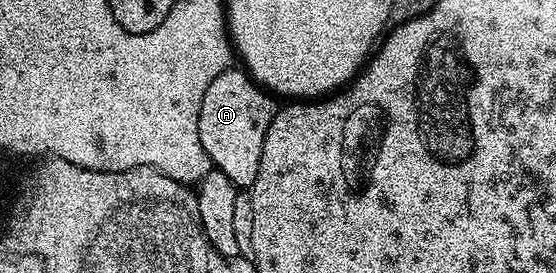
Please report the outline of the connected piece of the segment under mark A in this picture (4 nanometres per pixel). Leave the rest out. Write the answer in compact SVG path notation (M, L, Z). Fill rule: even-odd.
M231 66L212 81L212 86L208 86L208 91L204 93L204 102L200 102L200 146L204 146L211 165L223 172L240 190L249 190L256 182L256 174L260 170L260 154L264 150L264 134L268 134L268 126L276 111L273 99L275 97L255 83L241 67Z

